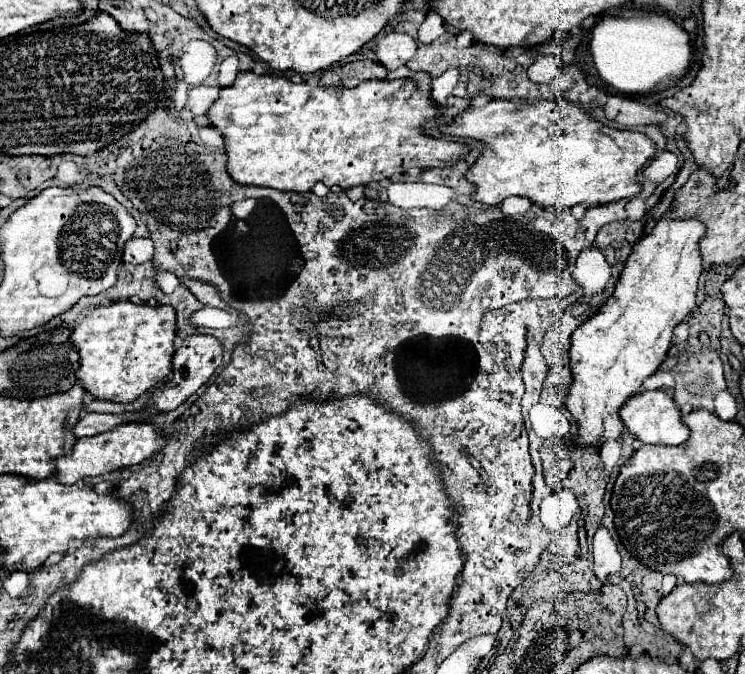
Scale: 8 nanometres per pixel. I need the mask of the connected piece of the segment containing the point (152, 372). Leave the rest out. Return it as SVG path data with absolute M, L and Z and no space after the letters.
M130 300L98 306L72 330L72 342L80 352L80 368L76 376L98 400L134 402L148 390L162 386L170 376L174 338L176 312L172 306L134 304Z

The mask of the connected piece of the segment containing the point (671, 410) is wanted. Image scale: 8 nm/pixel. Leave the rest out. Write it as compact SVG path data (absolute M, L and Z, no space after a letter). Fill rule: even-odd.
M646 390L636 394L632 400L628 400L622 410L620 418L626 424L626 428L634 434L634 438L642 440L644 444L666 444L666 446L676 446L688 440L690 430L682 422L680 408L672 400L672 396L666 390Z

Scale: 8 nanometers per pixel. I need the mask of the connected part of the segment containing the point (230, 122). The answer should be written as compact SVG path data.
M240 72L232 86L220 90L218 100L212 104L206 116L226 138L226 168L236 182L276 190L308 192L320 180L328 188L340 186L342 190L348 190L352 186L380 182L394 174L404 174L414 166L422 170L454 166L454 162L468 156L468 144L432 138L422 132L424 124L440 118L444 110L440 104L432 102L430 82L430 74L416 72L402 80L368 80L356 88L334 88L312 86L306 82L296 84L282 76Z

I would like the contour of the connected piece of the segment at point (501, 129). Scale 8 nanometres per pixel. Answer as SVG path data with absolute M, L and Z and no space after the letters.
M524 98L492 100L484 108L468 108L450 126L440 126L444 134L468 136L486 142L482 156L466 172L466 178L476 184L472 198L486 206L496 206L508 196L526 196L538 206L572 208L576 204L610 204L620 198L632 198L642 190L638 170L656 154L656 144L642 132L610 128L594 120L580 104L566 100L528 102Z

